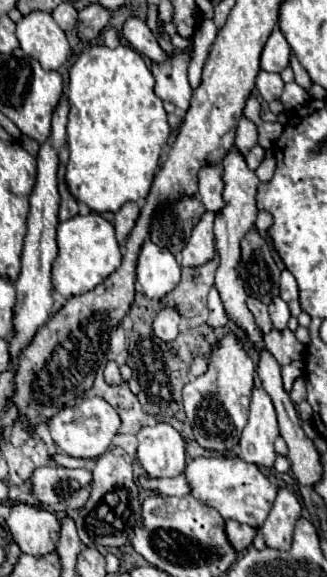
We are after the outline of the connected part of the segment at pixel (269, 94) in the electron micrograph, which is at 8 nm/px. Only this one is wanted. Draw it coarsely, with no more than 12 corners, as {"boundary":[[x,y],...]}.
{"boundary":[[261,70],[257,90],[267,102],[277,100],[285,82]]}

